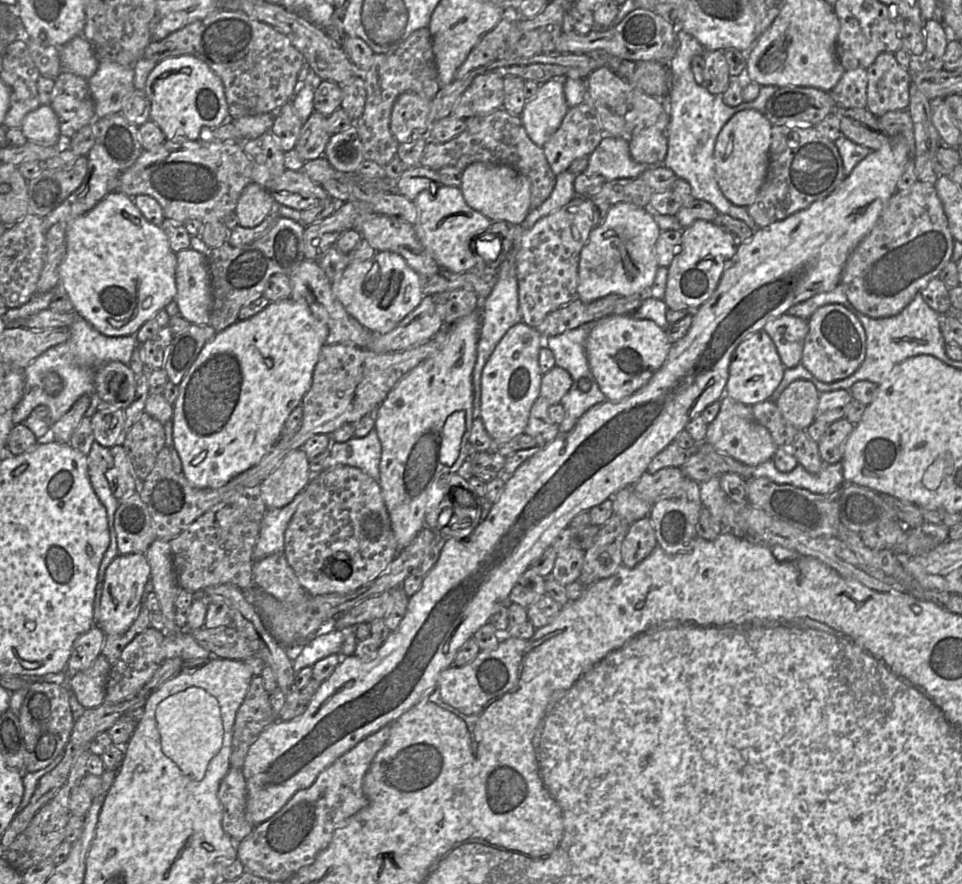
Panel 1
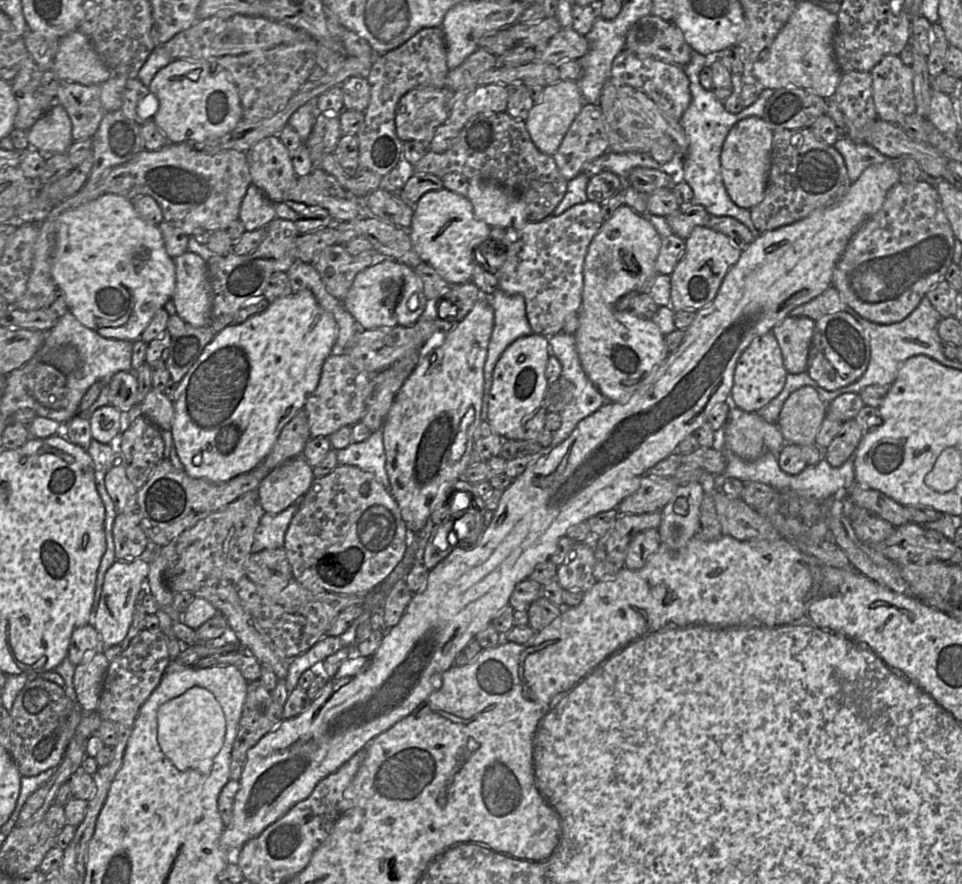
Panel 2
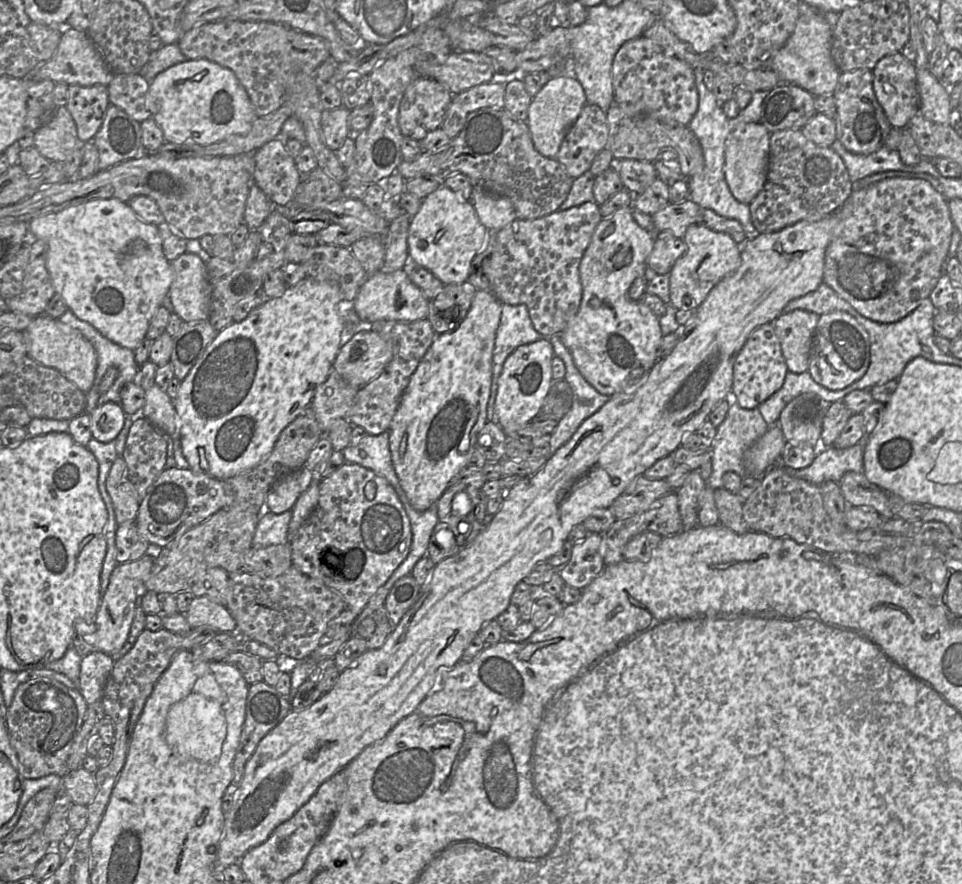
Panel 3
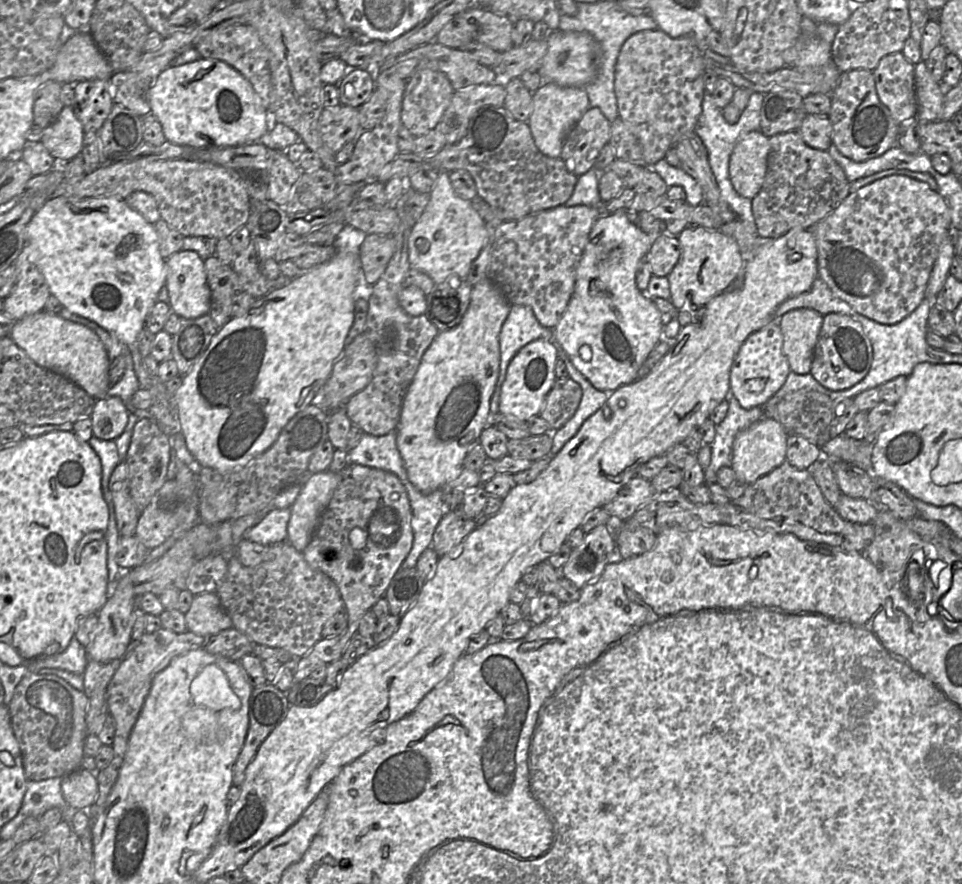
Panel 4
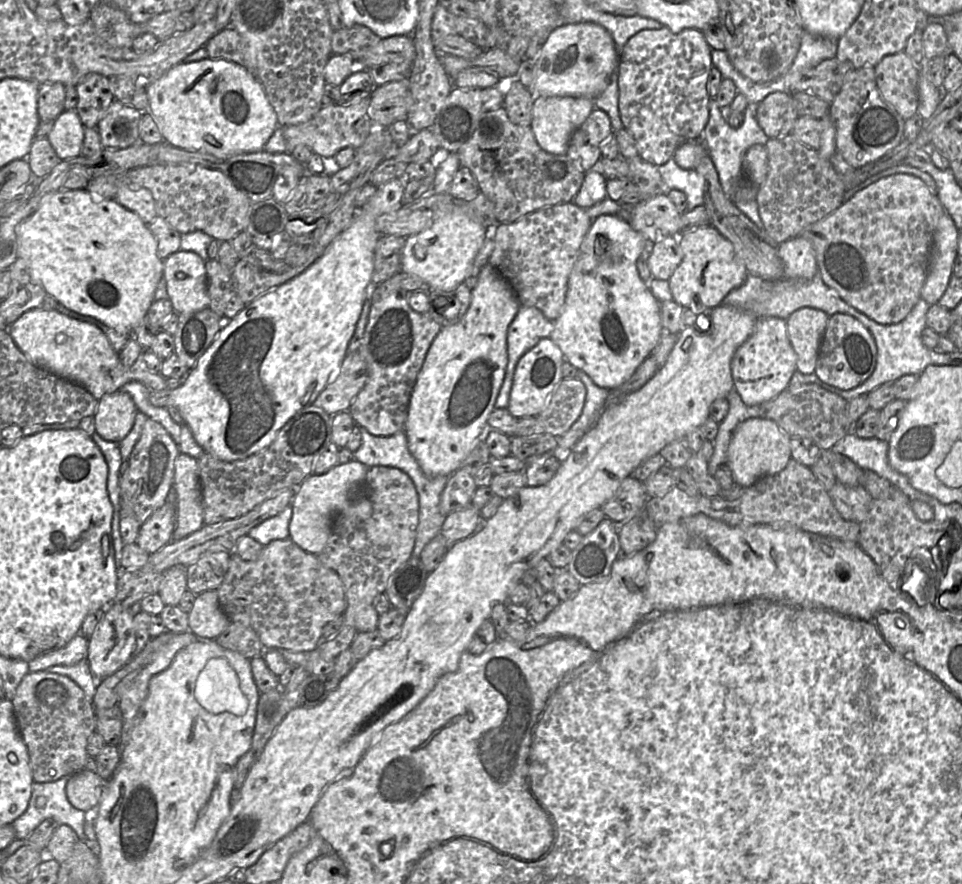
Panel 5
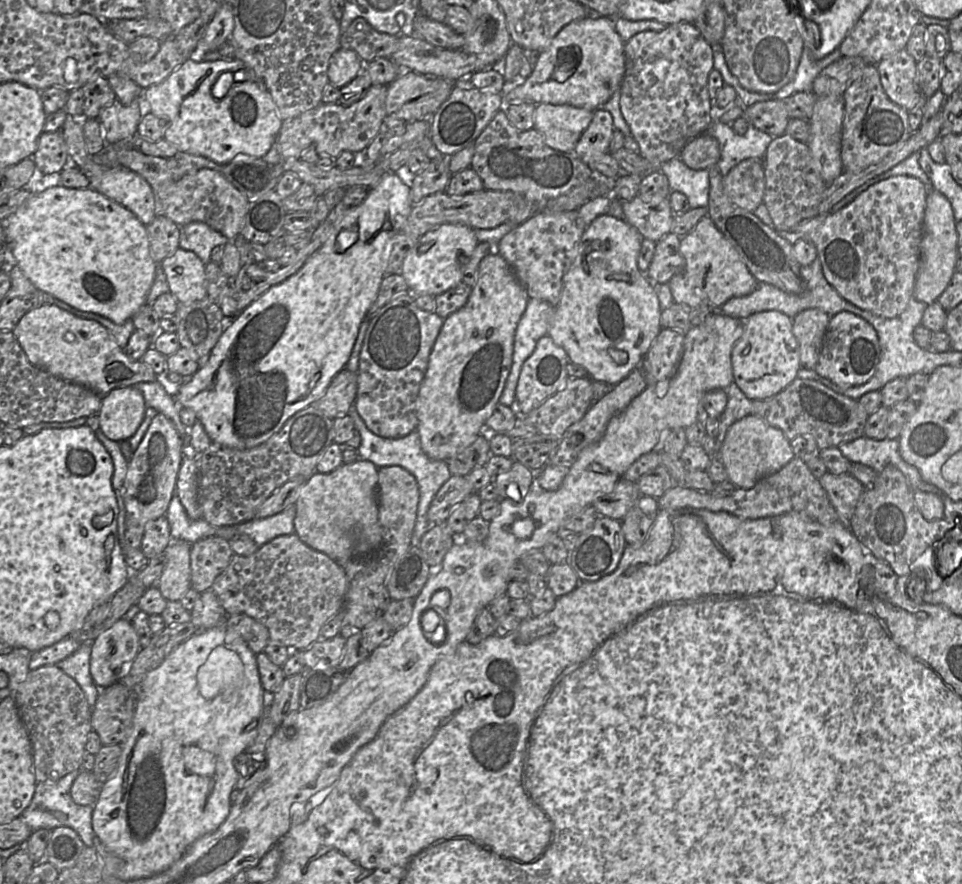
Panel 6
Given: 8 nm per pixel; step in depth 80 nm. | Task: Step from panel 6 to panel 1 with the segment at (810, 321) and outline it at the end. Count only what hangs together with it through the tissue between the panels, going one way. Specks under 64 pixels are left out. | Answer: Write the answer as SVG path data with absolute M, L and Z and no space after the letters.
M785 313L769 320L763 331L774 341L786 368L793 368L801 363L804 340L809 331L808 320Z

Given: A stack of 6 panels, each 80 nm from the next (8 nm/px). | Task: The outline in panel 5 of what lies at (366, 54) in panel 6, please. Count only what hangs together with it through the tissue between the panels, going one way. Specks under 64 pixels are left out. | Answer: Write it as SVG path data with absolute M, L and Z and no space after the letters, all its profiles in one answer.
M356 24L334 31L331 39L332 54L350 54L357 60L380 40L381 38L368 27Z

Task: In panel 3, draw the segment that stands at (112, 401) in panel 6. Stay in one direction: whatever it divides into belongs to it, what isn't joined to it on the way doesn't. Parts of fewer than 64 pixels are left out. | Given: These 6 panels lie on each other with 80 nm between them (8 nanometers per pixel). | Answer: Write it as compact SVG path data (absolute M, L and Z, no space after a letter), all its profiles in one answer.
M107 402L97 406L90 414L90 431L92 437L108 443L115 439L125 422L125 413L116 403Z

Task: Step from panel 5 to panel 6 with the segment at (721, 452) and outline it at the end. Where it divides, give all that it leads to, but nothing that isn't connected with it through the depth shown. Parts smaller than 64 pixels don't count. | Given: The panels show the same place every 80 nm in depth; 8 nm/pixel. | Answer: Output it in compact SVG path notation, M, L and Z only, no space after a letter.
M735 382L726 389L728 402L720 416L719 434L716 437L717 452L721 447L726 433L731 425L752 413L752 401L748 399Z

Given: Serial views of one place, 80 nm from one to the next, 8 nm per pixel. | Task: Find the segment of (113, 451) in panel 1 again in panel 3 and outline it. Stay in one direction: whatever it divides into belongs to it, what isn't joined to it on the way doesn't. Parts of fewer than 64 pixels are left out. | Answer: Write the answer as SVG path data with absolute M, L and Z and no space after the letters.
M118 456L113 463L107 479L106 490L111 497L116 523L135 520L139 509L139 497L127 477L127 465Z

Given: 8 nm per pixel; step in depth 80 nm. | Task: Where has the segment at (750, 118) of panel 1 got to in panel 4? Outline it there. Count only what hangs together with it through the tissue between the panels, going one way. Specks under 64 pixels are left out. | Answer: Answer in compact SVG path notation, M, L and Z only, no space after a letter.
M760 130L749 132L736 144L729 160L729 177L740 196L753 199L761 190L769 148L769 138Z

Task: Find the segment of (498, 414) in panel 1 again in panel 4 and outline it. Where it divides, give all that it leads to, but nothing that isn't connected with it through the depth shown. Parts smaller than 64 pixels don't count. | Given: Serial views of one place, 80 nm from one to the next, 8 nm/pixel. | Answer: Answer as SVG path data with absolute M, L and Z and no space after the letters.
M535 340L522 347L510 361L505 380L501 387L499 413L527 421L532 416L538 416L545 398L553 387L555 363L558 359L558 345L554 340Z

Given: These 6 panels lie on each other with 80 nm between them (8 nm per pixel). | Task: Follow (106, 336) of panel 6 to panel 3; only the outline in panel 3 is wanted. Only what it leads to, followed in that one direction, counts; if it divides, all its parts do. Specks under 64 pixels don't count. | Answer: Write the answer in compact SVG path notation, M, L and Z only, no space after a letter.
M47 314L35 316L23 331L27 345L27 356L46 367L61 373L82 392L87 393L93 386L97 357L93 345L82 333Z

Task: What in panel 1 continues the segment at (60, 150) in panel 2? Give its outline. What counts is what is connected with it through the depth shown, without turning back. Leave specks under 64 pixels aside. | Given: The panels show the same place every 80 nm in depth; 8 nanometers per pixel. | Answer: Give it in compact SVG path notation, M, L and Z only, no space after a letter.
M48 105L29 112L20 129L28 141L41 146L56 145L61 136L58 116Z

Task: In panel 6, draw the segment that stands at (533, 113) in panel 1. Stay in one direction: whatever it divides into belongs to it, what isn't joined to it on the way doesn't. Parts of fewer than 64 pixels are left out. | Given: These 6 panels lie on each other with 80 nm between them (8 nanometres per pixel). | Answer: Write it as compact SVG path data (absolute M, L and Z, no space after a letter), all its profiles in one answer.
M535 104L533 128L550 148L572 152L592 117L593 112L570 105Z

